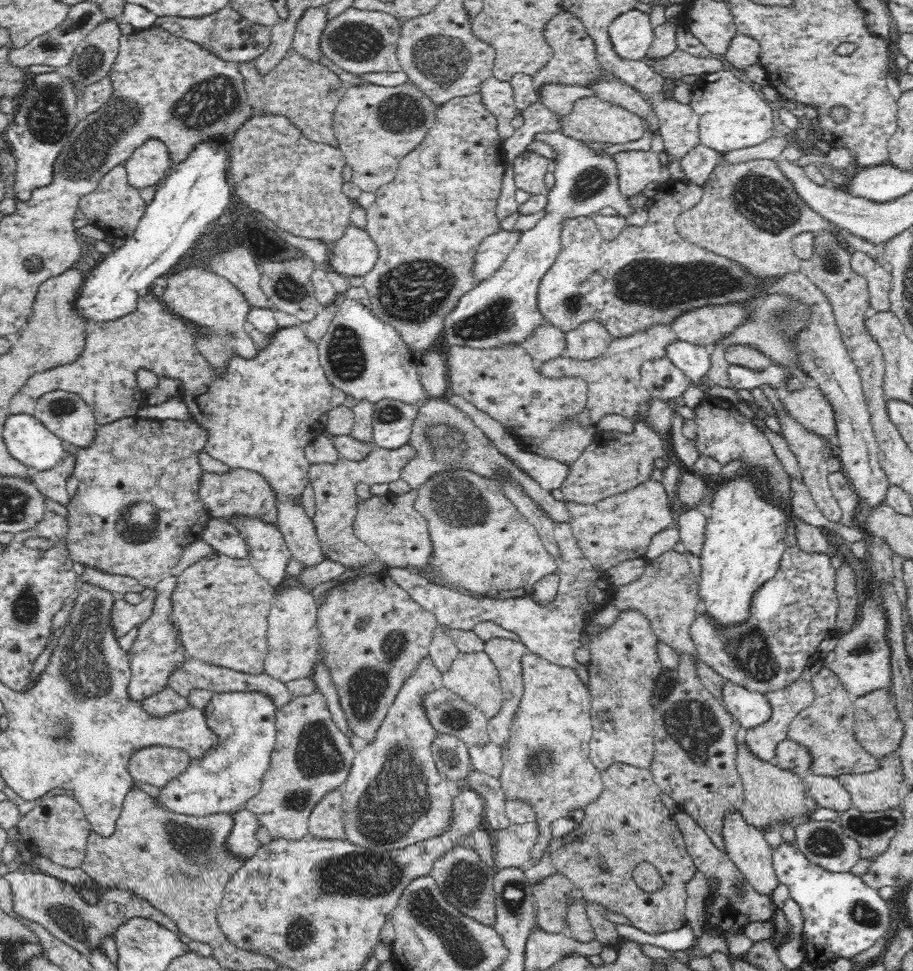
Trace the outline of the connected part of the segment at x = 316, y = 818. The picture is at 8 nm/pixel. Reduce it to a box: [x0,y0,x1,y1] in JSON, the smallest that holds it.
[308,788,346,840]

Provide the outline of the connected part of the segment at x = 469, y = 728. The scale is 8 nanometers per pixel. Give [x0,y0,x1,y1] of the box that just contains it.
[423,687,491,746]

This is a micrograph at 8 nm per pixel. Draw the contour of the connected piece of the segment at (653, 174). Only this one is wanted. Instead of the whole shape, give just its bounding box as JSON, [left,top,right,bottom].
[612,151,670,199]

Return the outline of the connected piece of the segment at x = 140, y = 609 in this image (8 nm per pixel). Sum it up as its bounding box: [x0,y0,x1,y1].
[110,590,156,638]

